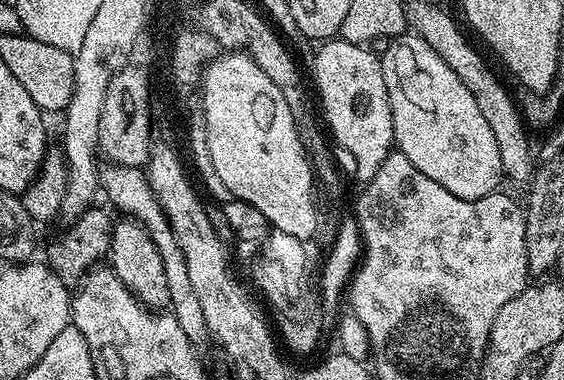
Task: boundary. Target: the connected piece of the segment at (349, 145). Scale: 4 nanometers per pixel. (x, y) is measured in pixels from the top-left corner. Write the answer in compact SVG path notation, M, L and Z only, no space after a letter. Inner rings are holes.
M334 37L322 42L313 59L313 83L329 122L328 134L337 138L336 146L345 147L353 158L353 167L361 181L379 173L379 165L394 150L391 105L387 101L387 85L383 85L381 60L368 46L349 43Z

